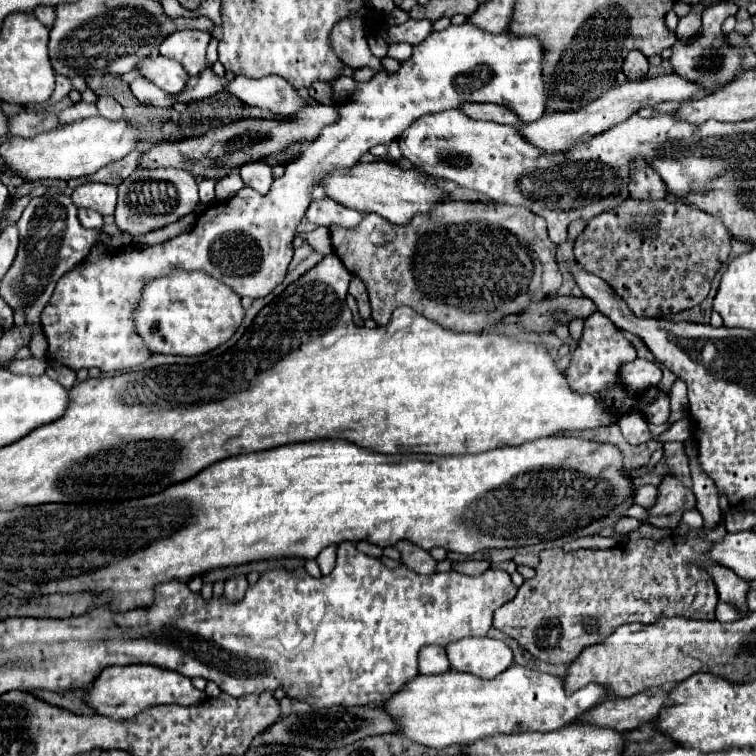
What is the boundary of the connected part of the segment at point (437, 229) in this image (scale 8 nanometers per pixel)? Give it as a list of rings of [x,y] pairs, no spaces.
[[[444,202],[438,204],[432,212],[428,214],[418,214],[412,218],[410,224],[406,226],[398,226],[388,222],[386,218],[378,216],[378,214],[364,214],[360,226],[354,228],[342,228],[342,226],[332,226],[330,228],[330,238],[332,238],[332,248],[334,254],[342,260],[342,264],[346,266],[346,270],[350,274],[356,274],[358,278],[364,280],[366,288],[368,288],[368,296],[370,296],[370,308],[372,308],[372,320],[378,326],[384,326],[390,322],[390,316],[396,308],[400,306],[410,306],[412,310],[416,310],[418,314],[422,314],[424,318],[430,318],[432,322],[444,326],[446,330],[452,332],[480,332],[484,328],[492,328],[496,322],[500,322],[504,316],[508,314],[516,314],[518,310],[526,308],[530,302],[538,302],[542,298],[546,298],[546,294],[554,294],[560,284],[562,284],[562,272],[558,268],[556,262],[556,244],[548,238],[548,230],[546,230],[546,222],[544,218],[540,218],[538,214],[532,214],[532,210],[524,208],[524,206],[508,206],[508,204],[482,204],[482,202]]]

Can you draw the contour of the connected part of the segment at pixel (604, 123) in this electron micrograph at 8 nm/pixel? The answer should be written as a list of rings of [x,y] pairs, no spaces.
[[[664,74],[656,78],[644,78],[638,82],[624,82],[612,86],[606,94],[602,94],[598,100],[586,104],[578,112],[554,112],[540,118],[540,122],[532,122],[532,126],[520,126],[520,134],[532,142],[532,146],[540,146],[540,150],[566,150],[574,146],[576,142],[582,142],[584,138],[592,138],[596,134],[602,134],[604,130],[624,122],[624,118],[630,118],[636,110],[644,106],[656,106],[658,102],[666,100],[692,100],[696,98],[704,88],[696,86],[696,82],[686,82],[686,78],[680,78],[678,74]]]

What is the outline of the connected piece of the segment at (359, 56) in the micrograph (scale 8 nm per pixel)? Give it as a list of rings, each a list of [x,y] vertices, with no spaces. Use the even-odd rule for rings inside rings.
[[[344,18],[332,28],[332,50],[350,68],[372,68],[384,70],[380,60],[370,52],[366,42],[368,30],[364,30],[364,18]]]

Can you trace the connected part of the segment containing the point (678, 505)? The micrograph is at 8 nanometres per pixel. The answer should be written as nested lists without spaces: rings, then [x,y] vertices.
[[[666,476],[658,486],[658,498],[652,508],[648,508],[648,522],[656,528],[676,528],[680,516],[686,510],[696,508],[696,498],[690,488],[674,476]]]

